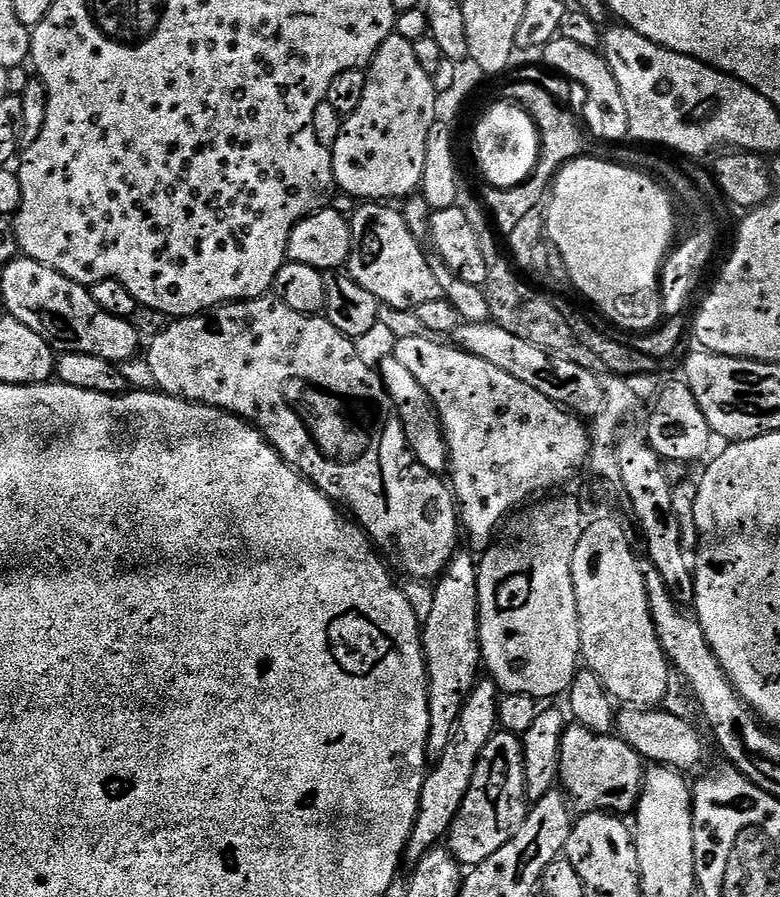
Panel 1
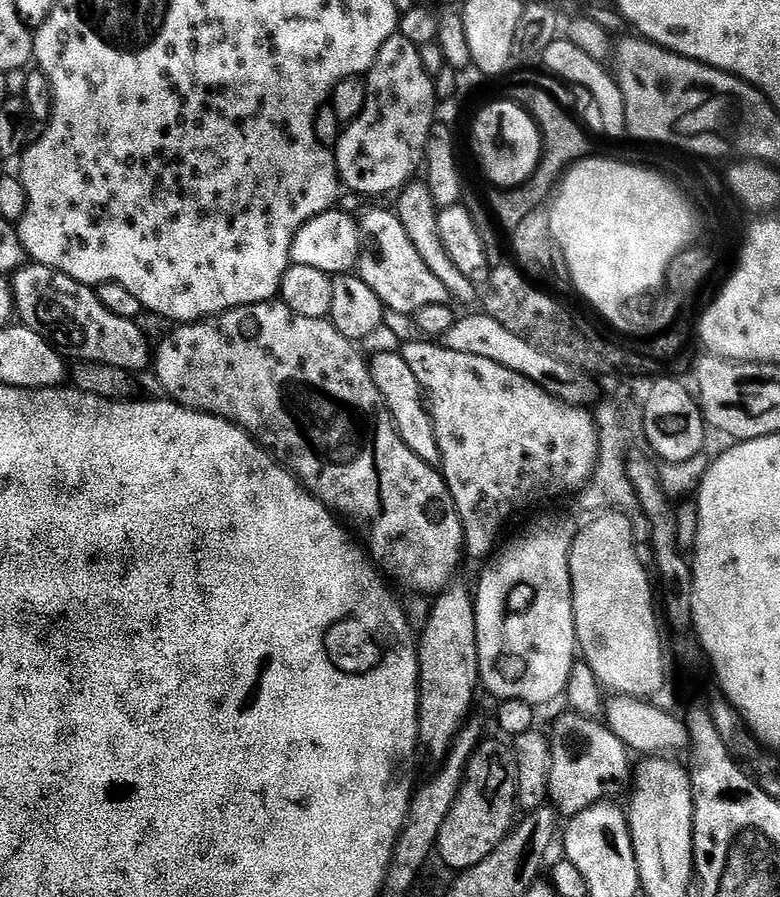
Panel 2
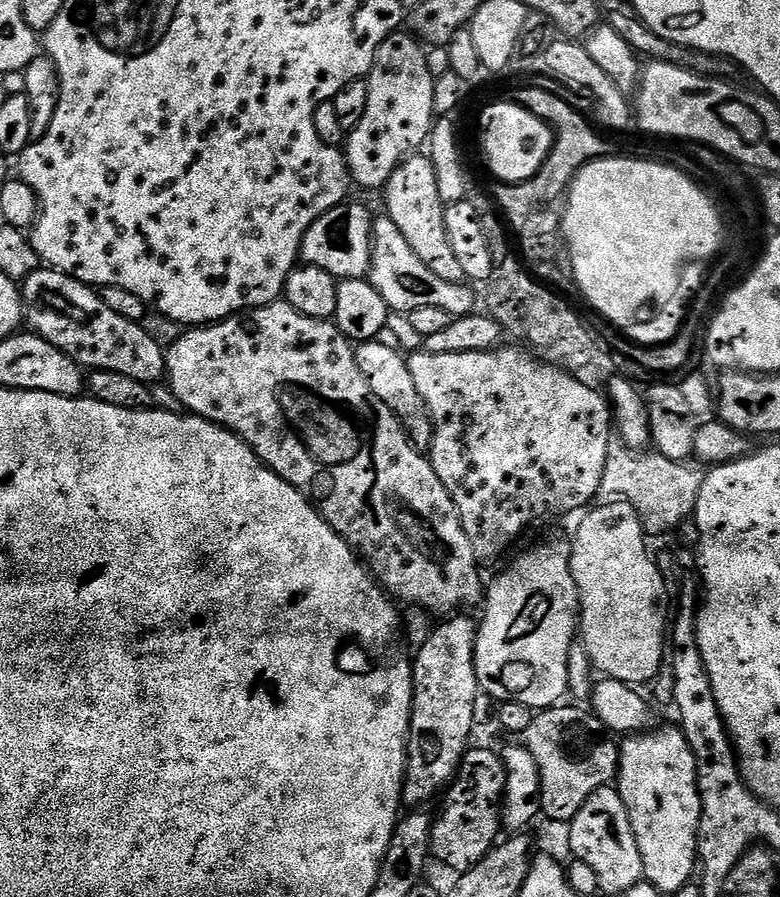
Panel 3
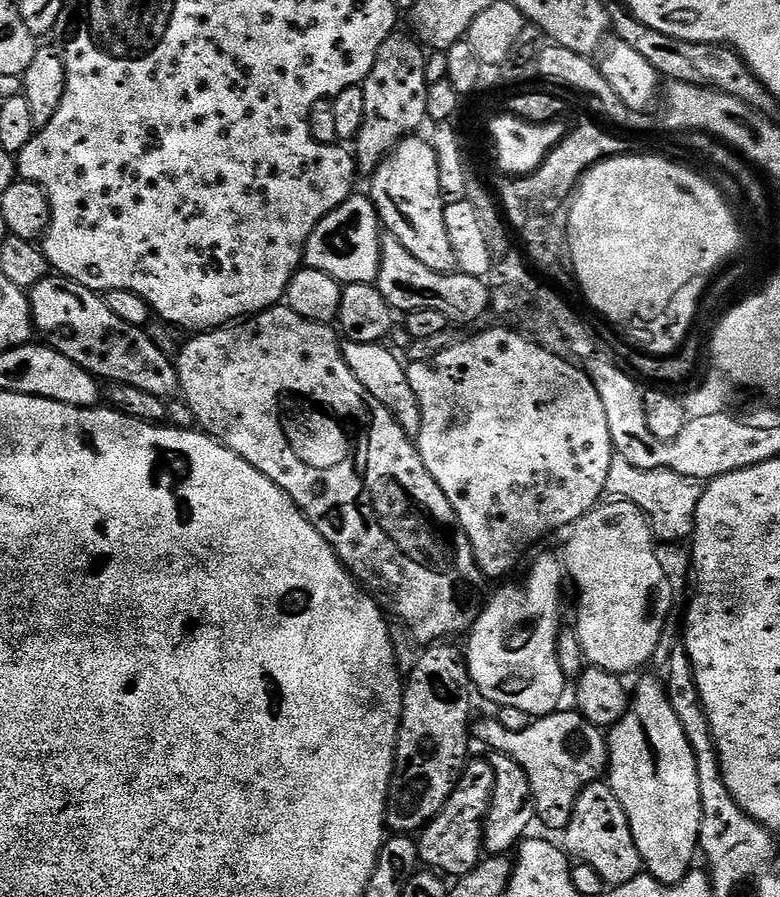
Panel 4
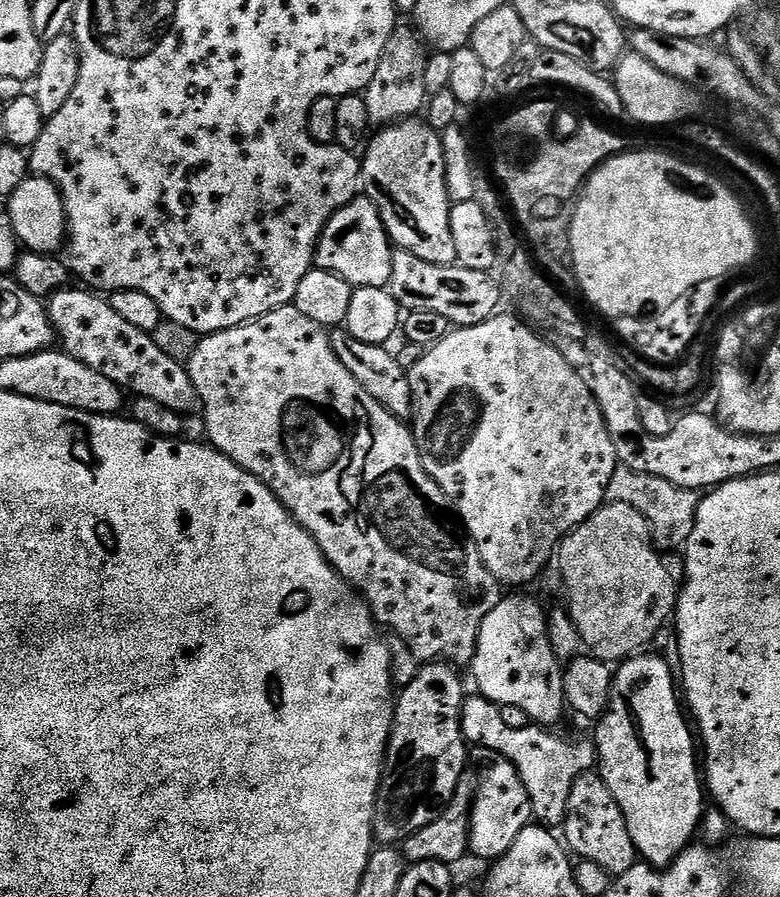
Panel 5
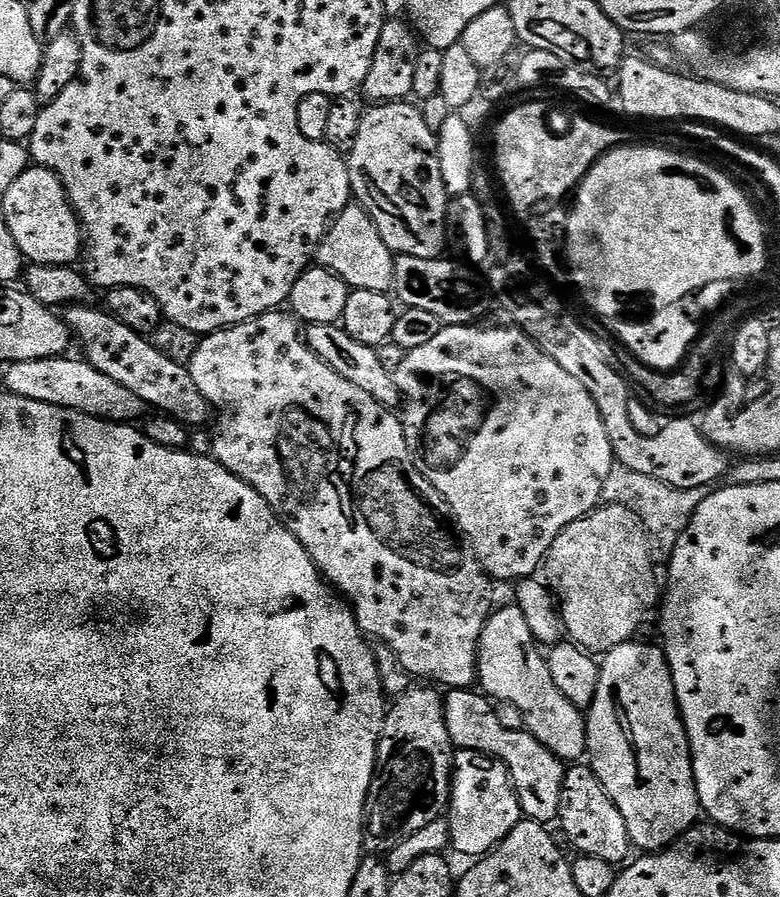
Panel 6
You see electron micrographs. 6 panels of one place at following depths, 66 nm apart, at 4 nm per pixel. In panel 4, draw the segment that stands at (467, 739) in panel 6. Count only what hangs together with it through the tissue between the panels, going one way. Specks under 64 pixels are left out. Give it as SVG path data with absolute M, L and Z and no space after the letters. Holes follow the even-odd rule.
M557 710L548 716L533 719L532 724L526 726L526 730L521 732L506 730L506 726L502 726L495 718L480 720L477 724L475 721L474 724L475 739L477 736L488 747L488 750L506 754L510 758L514 758L514 762L518 762L518 766L522 766L522 770L530 782L535 819L539 823L541 820L546 827L557 828L557 830L567 828L572 817L572 807L578 794L582 794L582 790L586 786L597 783L605 775L608 767L608 741L605 733L601 729L595 728L579 712L575 710L564 711Z

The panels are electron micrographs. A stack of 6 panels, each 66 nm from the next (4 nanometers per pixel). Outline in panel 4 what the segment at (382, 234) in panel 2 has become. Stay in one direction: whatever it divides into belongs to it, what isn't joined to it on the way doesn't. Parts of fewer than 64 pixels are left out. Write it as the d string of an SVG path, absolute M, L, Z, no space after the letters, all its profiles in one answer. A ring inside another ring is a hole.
M390 234L380 241L380 269L376 275L375 285L380 289L382 298L393 310L407 314L414 310L438 310L438 314L446 314L450 322L456 320L460 324L472 324L485 311L489 311L488 285L484 280L474 278L470 274L455 272L435 272L430 266L422 266L402 242L398 242Z

